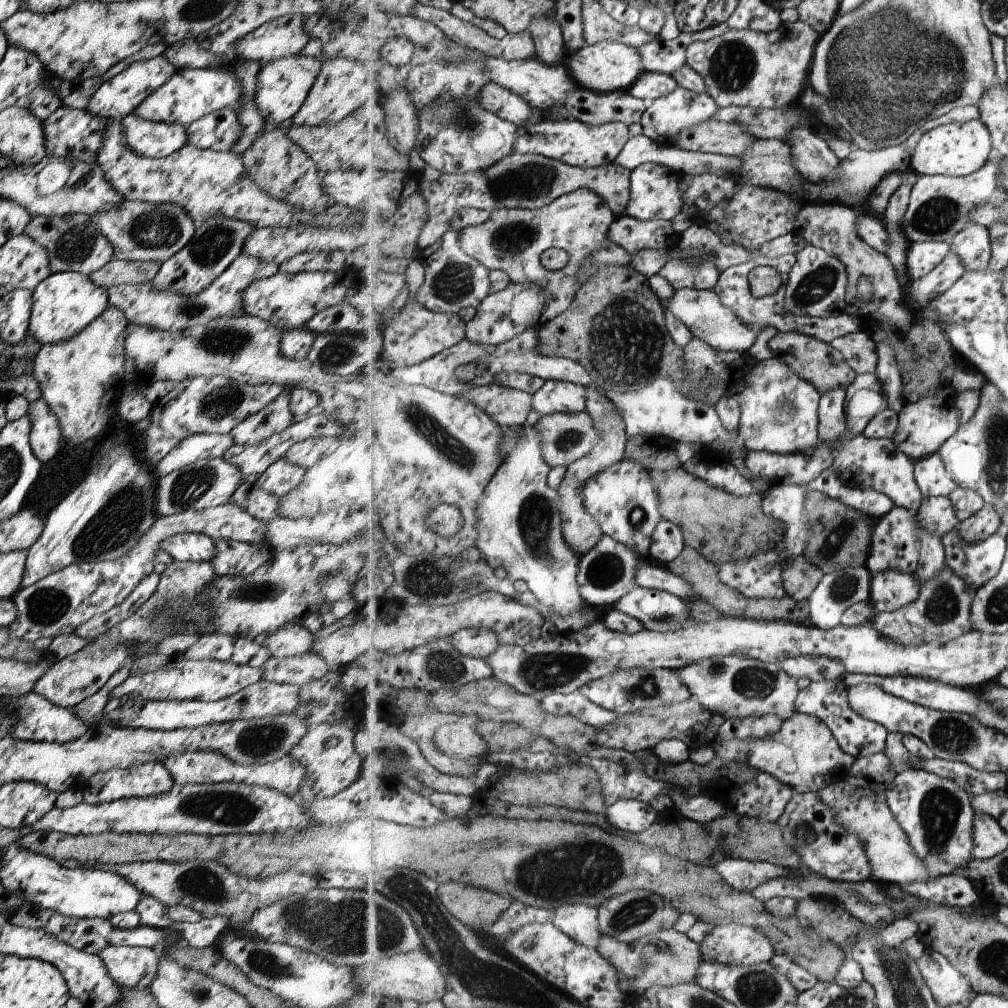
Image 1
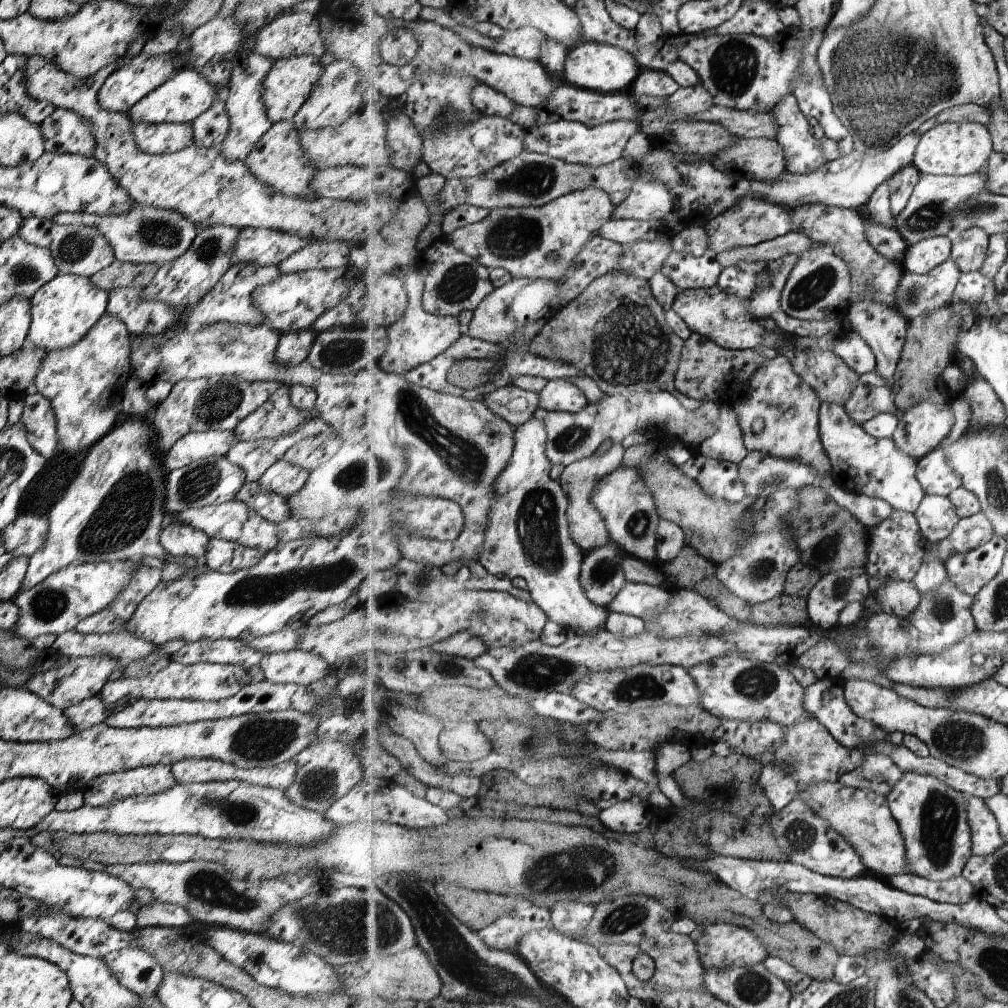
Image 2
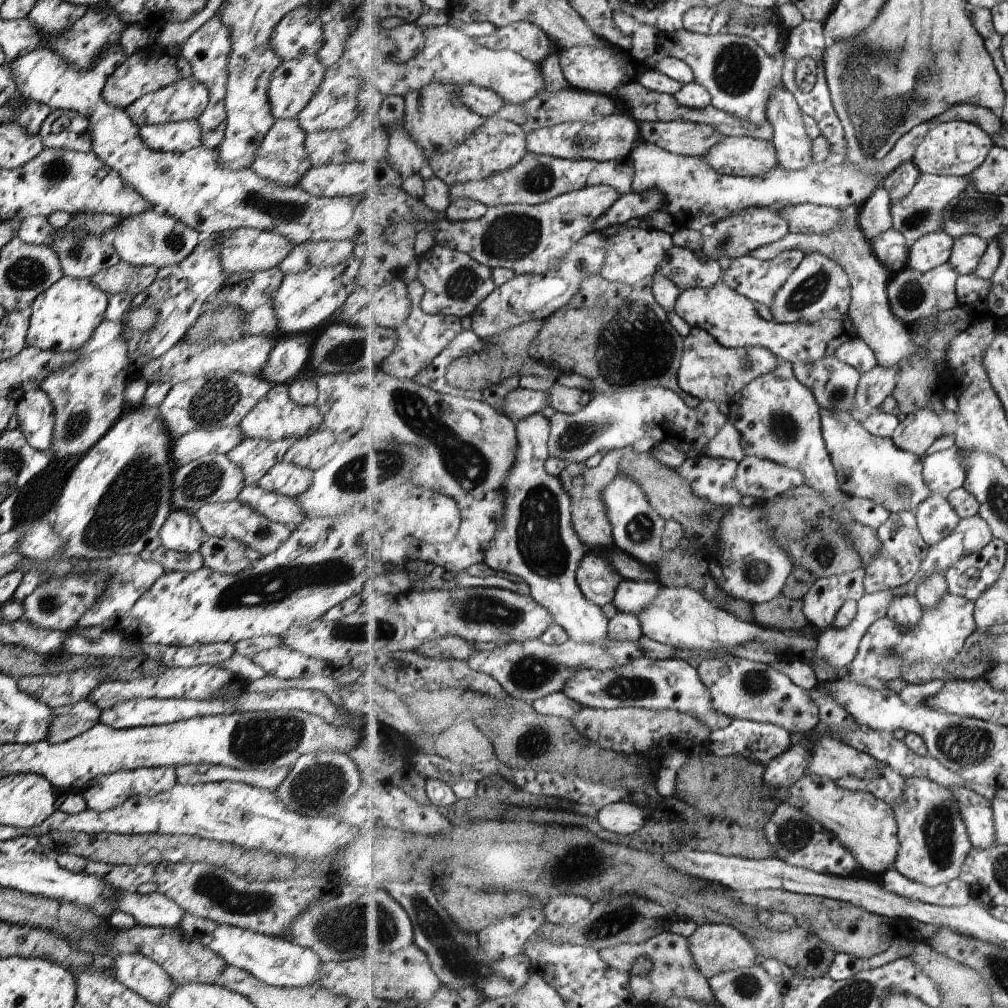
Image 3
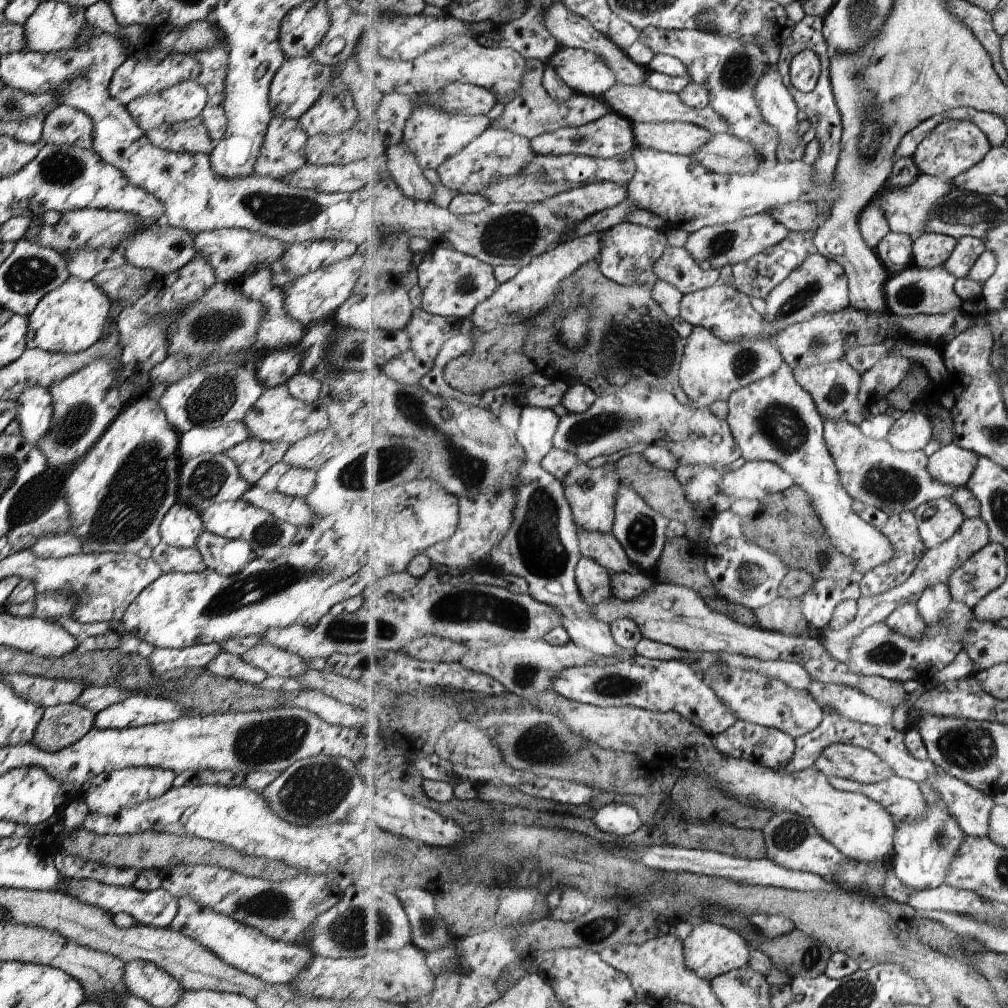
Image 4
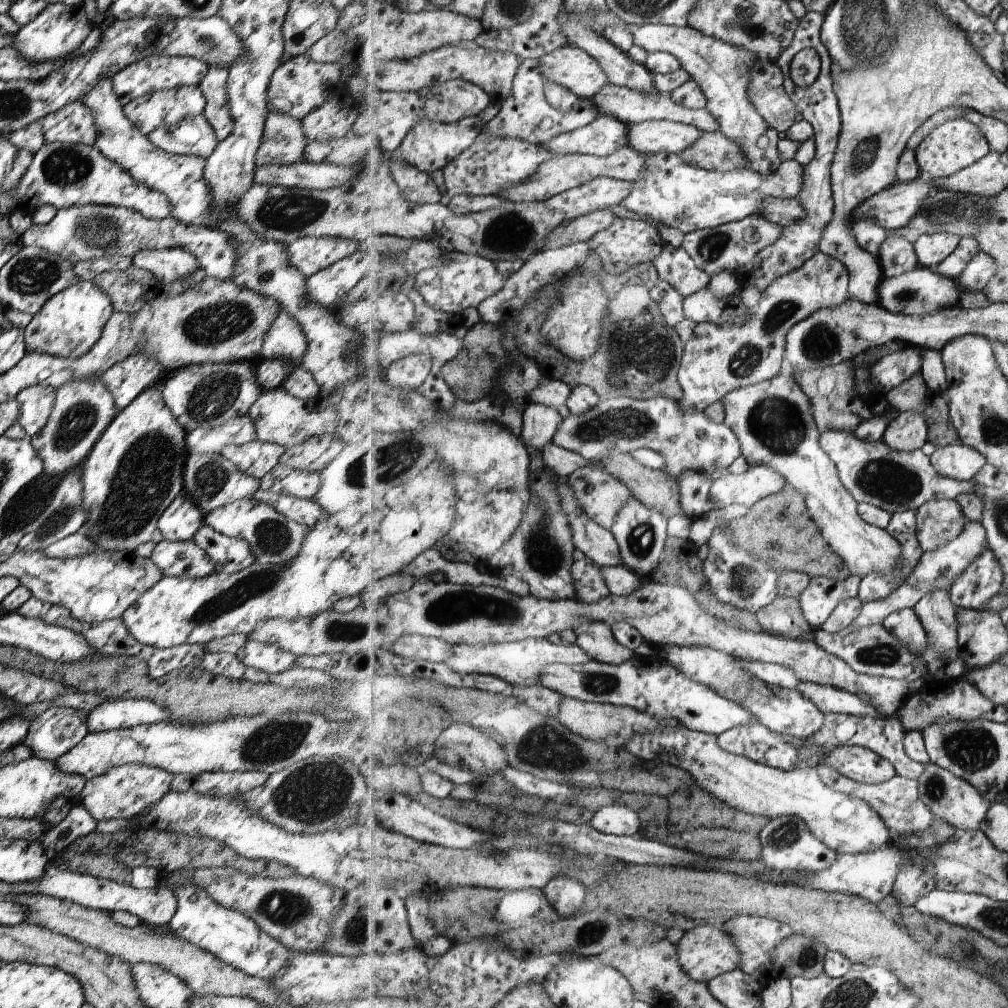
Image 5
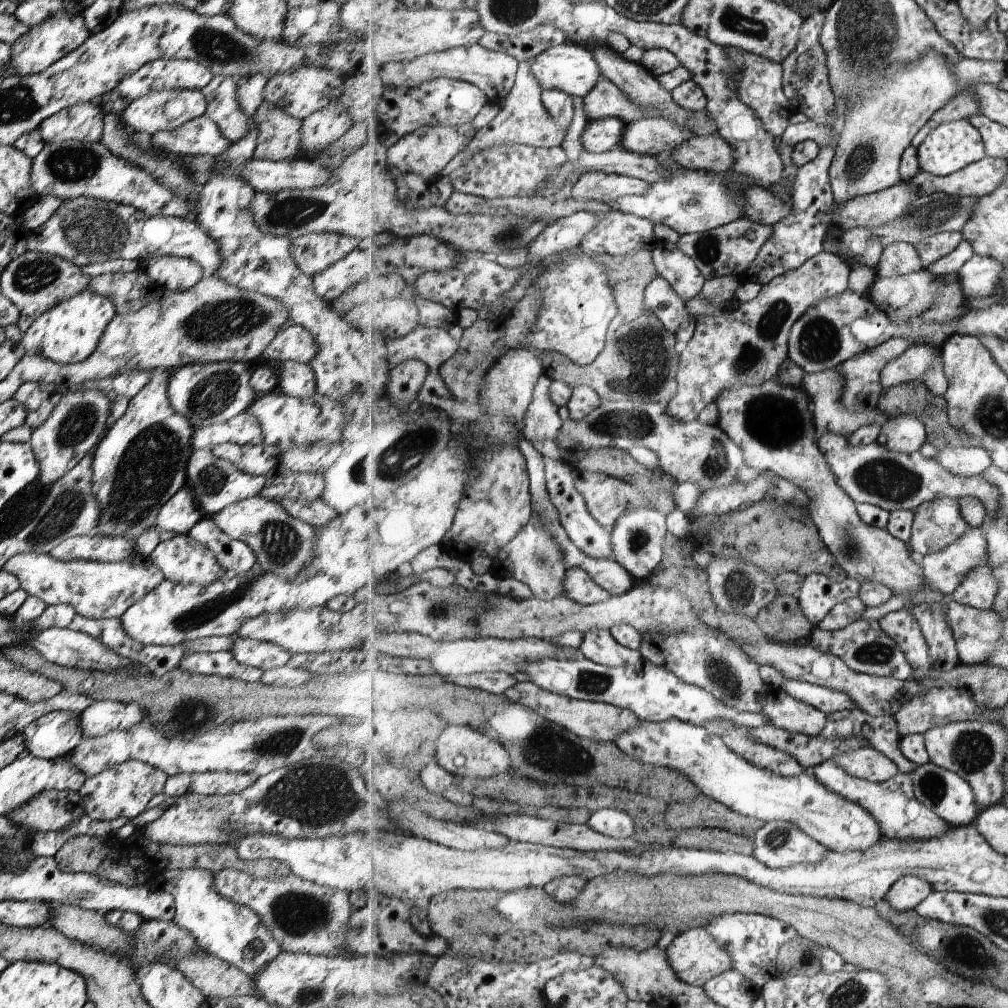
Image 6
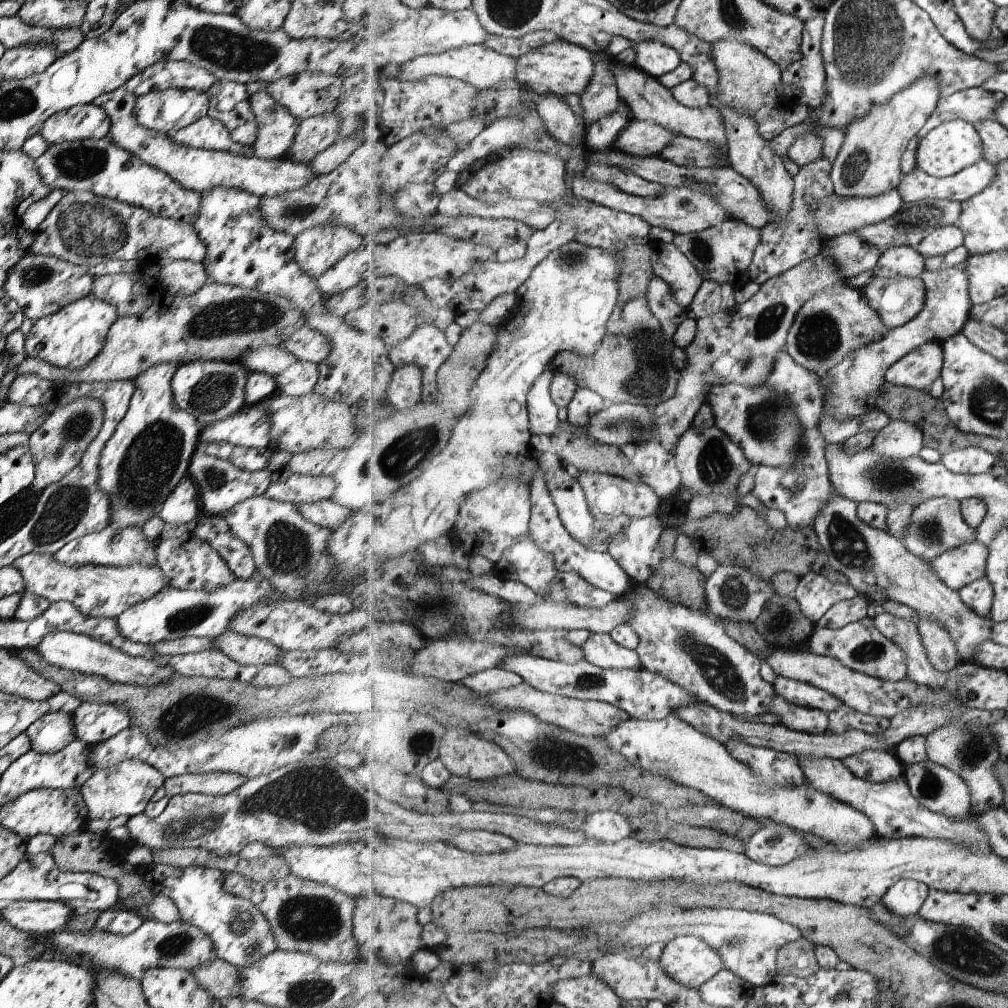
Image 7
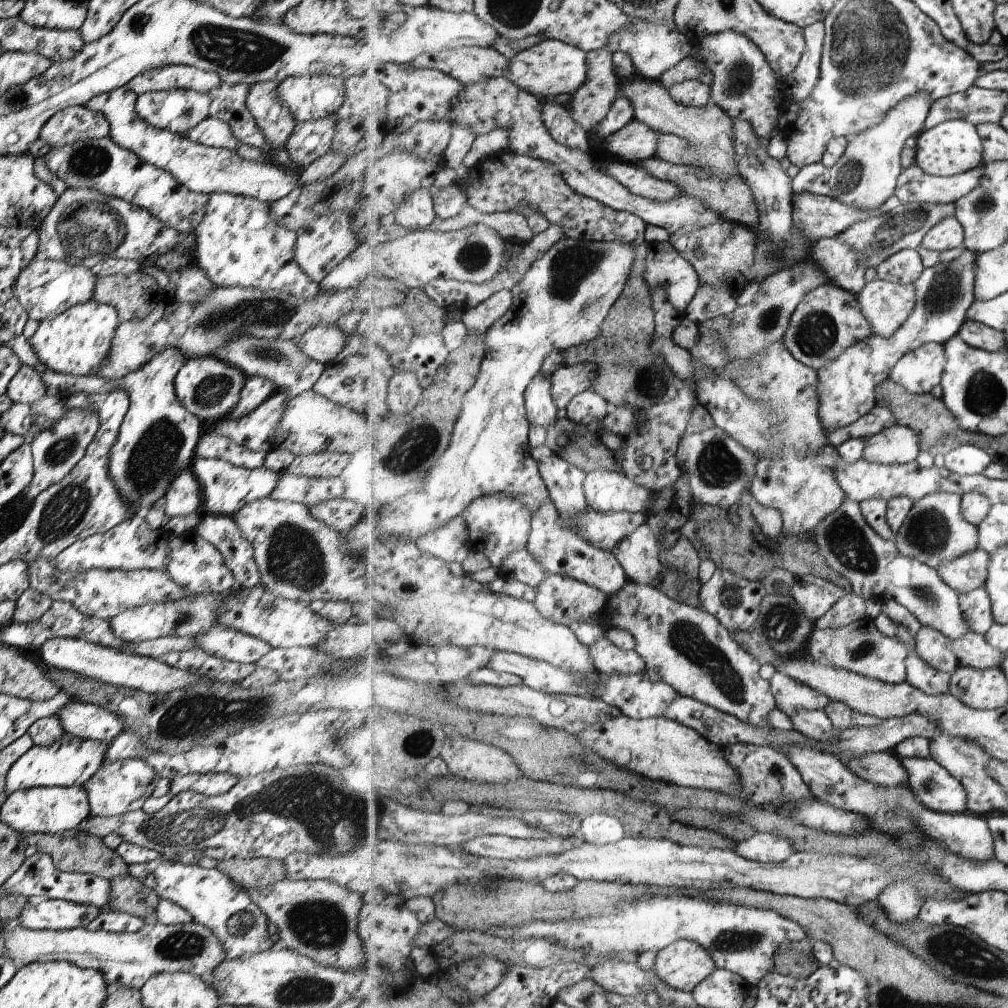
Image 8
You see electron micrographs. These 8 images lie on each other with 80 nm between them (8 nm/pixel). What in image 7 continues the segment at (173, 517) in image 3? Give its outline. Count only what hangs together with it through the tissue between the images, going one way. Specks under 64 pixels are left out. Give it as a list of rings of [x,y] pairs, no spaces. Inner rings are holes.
[[[189,477],[181,478],[156,513],[164,524],[176,526],[189,524],[191,520],[200,516],[197,490]]]

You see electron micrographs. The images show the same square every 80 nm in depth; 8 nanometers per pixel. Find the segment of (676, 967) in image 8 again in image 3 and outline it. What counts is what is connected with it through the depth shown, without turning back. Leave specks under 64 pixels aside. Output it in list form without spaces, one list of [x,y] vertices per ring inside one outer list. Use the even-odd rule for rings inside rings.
[[[721,923],[699,925],[688,939],[695,964],[708,979],[733,969],[752,967],[761,962],[761,956],[750,939],[731,925]]]

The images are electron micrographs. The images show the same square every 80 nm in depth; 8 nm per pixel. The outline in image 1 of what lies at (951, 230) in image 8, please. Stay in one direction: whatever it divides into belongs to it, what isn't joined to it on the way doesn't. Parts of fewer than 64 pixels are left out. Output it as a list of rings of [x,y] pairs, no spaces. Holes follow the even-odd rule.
[[[945,240],[912,243],[907,259],[909,278],[920,279],[927,276],[951,251],[952,245]]]

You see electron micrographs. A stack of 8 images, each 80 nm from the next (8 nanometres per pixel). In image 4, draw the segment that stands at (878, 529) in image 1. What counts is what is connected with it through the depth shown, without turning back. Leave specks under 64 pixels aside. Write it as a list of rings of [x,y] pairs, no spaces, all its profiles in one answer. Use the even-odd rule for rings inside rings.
[[[903,511],[898,515],[890,515],[882,531],[895,545],[896,555],[888,563],[879,565],[872,571],[864,574],[861,586],[863,597],[879,596],[901,586],[915,572],[927,551],[918,529],[918,520],[914,511]]]

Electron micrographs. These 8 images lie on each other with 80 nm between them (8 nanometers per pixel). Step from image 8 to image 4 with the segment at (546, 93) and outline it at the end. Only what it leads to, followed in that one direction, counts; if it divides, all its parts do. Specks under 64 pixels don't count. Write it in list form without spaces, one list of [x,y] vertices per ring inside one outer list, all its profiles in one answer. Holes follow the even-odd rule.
[[[561,47],[545,66],[553,67],[575,93],[602,98],[615,83],[615,73],[594,52],[577,47]]]

